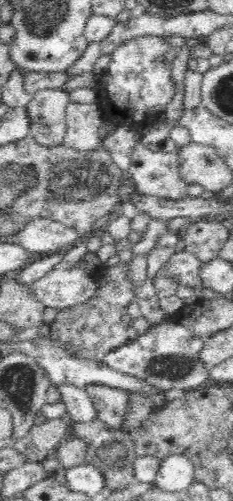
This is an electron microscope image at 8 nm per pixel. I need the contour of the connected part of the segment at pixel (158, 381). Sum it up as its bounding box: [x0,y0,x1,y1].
[102,318,210,391]

